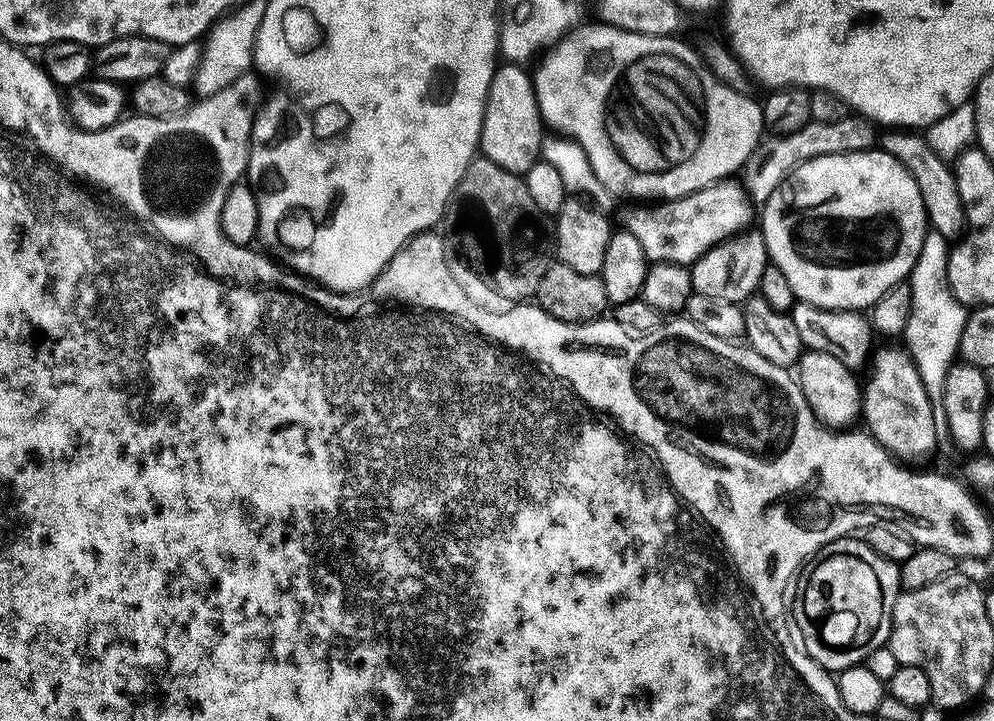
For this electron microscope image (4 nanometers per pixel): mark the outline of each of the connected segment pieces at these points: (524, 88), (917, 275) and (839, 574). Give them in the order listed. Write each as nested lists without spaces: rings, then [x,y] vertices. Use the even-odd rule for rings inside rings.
[[[508,62],[508,65],[497,67],[488,87],[488,102],[484,110],[484,125],[480,131],[480,148],[487,159],[498,162],[502,170],[510,170],[517,174],[526,174],[537,163],[546,139],[546,125],[540,118],[540,107],[536,105],[536,89],[532,86],[532,76],[519,68],[519,63]]]
[[[935,234],[925,236],[918,262],[912,268],[912,309],[910,322],[902,337],[903,343],[908,343],[906,351],[912,358],[933,406],[944,403],[946,378],[952,365],[957,363],[962,330],[969,314],[969,309],[960,303],[960,299],[953,294],[952,287],[948,284],[949,251],[949,241]]]
[[[863,539],[835,540],[819,548],[812,559],[801,567],[794,580],[794,628],[808,656],[833,674],[863,665],[868,655],[887,645],[892,629],[894,602],[901,591],[899,567],[874,554],[874,550],[870,550]]]

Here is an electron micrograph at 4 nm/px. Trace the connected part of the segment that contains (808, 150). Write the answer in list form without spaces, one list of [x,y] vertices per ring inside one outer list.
[[[850,114],[842,118],[842,122],[818,122],[811,120],[802,130],[798,130],[789,136],[780,136],[773,139],[768,153],[764,157],[753,158],[746,165],[746,178],[744,177],[749,195],[757,205],[763,206],[770,198],[770,194],[779,186],[781,180],[785,180],[799,164],[807,160],[833,156],[834,154],[846,154],[847,152],[866,152],[875,149],[878,144],[877,125],[873,121],[859,115]]]

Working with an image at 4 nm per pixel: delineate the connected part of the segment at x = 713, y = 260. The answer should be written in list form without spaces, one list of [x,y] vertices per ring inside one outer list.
[[[745,230],[733,236],[731,240],[716,244],[691,265],[692,290],[697,296],[718,298],[722,302],[743,305],[745,300],[757,295],[762,274],[769,266],[764,233],[759,230]]]

